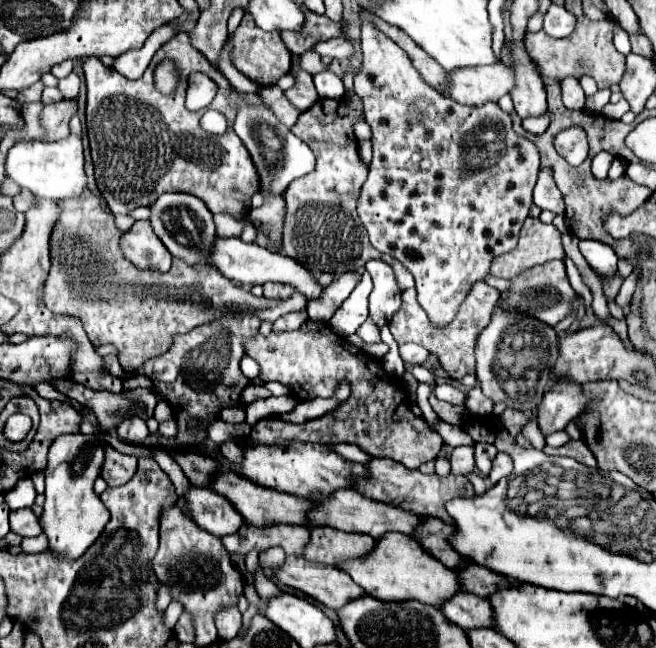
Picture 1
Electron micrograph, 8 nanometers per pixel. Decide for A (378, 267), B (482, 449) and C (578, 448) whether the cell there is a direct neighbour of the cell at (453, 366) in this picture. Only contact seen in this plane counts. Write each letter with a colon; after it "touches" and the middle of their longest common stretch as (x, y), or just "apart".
A: touches (398, 309)
B: apart
C: apart

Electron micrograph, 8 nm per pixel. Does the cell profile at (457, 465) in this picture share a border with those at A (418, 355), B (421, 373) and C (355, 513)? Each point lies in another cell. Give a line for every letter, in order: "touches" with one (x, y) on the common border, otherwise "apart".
A: apart
B: apart
C: apart

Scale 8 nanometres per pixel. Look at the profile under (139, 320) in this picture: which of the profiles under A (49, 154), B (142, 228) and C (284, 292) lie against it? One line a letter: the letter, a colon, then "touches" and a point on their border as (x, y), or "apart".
A: touches (73, 197)
B: touches (138, 265)
C: touches (278, 299)

